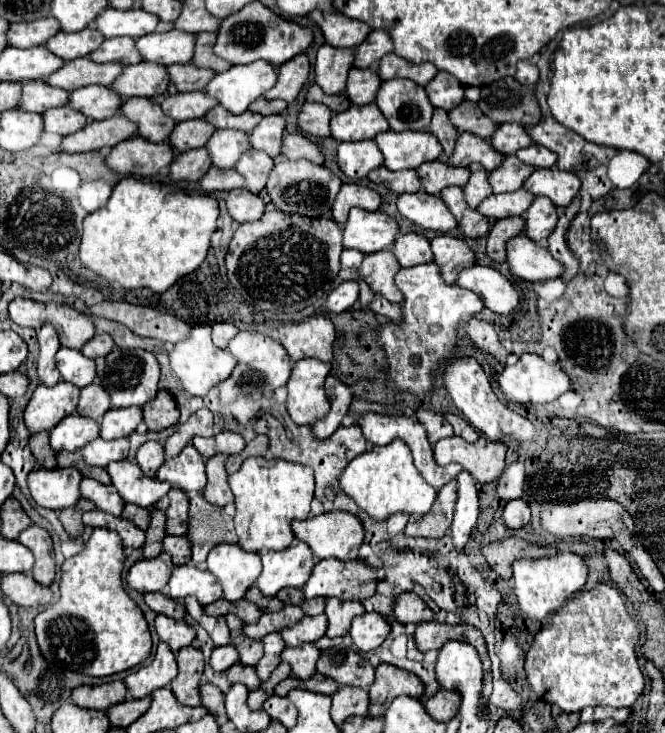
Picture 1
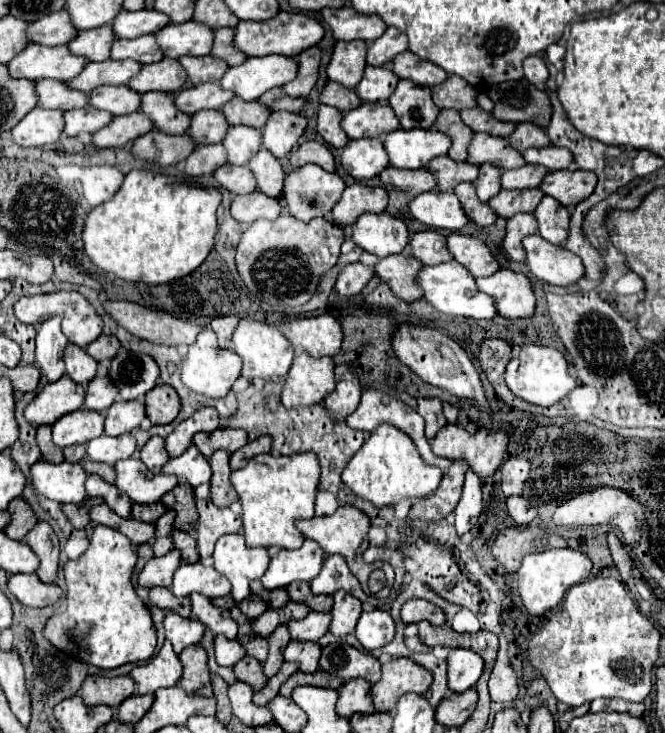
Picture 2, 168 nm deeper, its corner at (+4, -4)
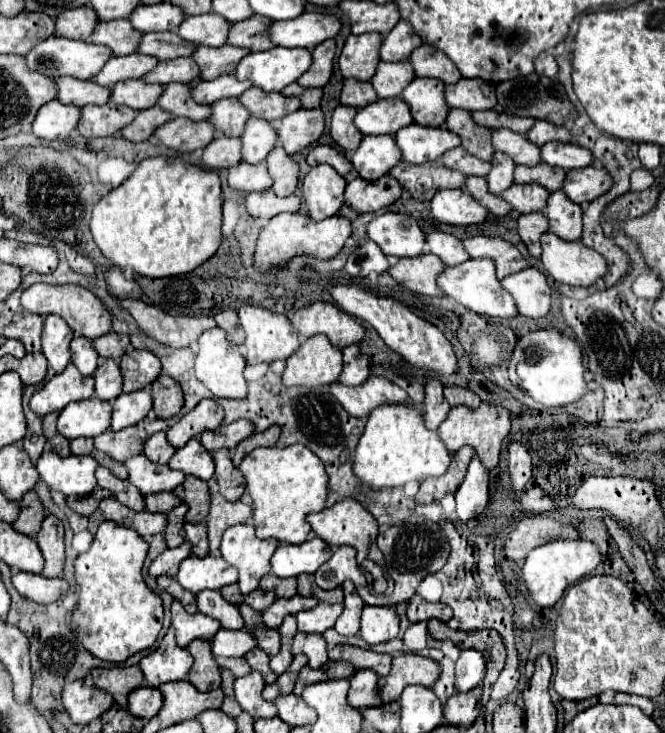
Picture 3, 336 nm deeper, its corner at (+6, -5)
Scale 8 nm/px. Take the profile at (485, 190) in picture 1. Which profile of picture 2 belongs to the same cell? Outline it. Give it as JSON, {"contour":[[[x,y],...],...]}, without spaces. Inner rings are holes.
{"contour":[[[489,162],[483,164],[479,170],[479,178],[477,178],[475,186],[477,186],[477,196],[483,202],[487,202],[495,194],[499,194],[499,190],[501,190],[501,168],[493,166]]]}

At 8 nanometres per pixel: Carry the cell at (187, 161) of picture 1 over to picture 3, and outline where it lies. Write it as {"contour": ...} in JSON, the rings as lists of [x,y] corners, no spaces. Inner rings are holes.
{"contour":[[[215,137],[205,147],[205,151],[201,155],[201,163],[207,169],[233,167],[239,161],[241,161],[241,155],[239,155],[239,139],[231,139],[231,137]]]}

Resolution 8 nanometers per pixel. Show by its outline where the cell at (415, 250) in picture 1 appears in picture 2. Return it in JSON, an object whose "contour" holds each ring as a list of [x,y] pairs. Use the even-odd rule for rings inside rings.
{"contour":[[[425,230],[413,234],[409,246],[411,254],[419,258],[425,266],[453,260],[453,254],[449,254],[449,248],[445,248],[445,236],[437,230]]]}

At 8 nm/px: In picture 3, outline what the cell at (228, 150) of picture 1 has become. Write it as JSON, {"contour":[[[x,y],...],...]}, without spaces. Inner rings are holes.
{"contour":[[[251,117],[241,135],[241,157],[245,163],[261,163],[275,143],[277,135],[273,125]]]}

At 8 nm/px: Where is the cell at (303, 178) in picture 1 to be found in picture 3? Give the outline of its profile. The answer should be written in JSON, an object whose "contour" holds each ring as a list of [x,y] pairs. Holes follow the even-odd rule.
{"contour":[[[315,165],[301,183],[303,205],[313,221],[335,215],[343,207],[345,179],[329,165]]]}

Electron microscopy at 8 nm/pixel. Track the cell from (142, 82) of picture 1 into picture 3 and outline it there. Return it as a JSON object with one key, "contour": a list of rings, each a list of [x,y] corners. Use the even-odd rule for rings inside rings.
{"contour":[[[179,57],[171,61],[159,61],[157,67],[143,77],[143,81],[167,85],[167,83],[191,83],[195,77],[199,77],[195,61],[191,57]]]}

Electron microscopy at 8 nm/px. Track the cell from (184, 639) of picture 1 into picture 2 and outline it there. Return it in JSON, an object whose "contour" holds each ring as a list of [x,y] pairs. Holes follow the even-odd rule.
{"contour":[[[167,612],[165,616],[165,636],[173,642],[173,650],[181,654],[183,648],[197,644],[203,638],[205,626],[195,618],[181,618],[179,614]]]}

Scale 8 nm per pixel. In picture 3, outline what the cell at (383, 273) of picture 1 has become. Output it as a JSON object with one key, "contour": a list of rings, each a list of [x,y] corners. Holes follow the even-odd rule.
{"contour":[[[431,253],[411,257],[411,259],[399,259],[387,271],[397,283],[401,283],[405,289],[413,293],[433,295],[433,297],[443,295],[435,285],[435,277],[443,271],[443,263]]]}

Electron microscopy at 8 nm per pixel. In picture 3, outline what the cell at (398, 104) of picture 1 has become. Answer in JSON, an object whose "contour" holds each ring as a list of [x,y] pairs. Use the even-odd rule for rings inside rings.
{"contour":[[[415,77],[401,93],[401,99],[409,105],[413,121],[417,125],[441,127],[449,113],[443,99],[443,83],[439,79]]]}

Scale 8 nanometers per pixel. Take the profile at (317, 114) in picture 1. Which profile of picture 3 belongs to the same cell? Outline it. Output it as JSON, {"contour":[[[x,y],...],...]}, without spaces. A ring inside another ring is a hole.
{"contour":[[[339,105],[333,111],[331,139],[345,151],[355,151],[355,147],[359,147],[359,139],[363,137],[359,135],[359,131],[355,131],[355,125],[351,123],[355,111],[357,111],[355,107],[345,107],[345,105]]]}

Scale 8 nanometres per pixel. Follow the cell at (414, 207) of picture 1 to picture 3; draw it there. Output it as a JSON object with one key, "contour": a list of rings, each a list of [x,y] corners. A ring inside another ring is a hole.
{"contour":[[[443,189],[437,191],[429,203],[433,219],[445,225],[477,225],[483,223],[487,211],[467,195],[463,189]]]}

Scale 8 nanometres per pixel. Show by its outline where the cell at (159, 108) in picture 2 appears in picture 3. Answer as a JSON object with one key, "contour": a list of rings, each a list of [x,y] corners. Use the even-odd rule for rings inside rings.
{"contour":[[[171,83],[163,89],[157,105],[163,111],[169,111],[173,117],[187,117],[191,121],[205,121],[211,115],[209,107],[203,107],[189,97],[189,85]]]}

